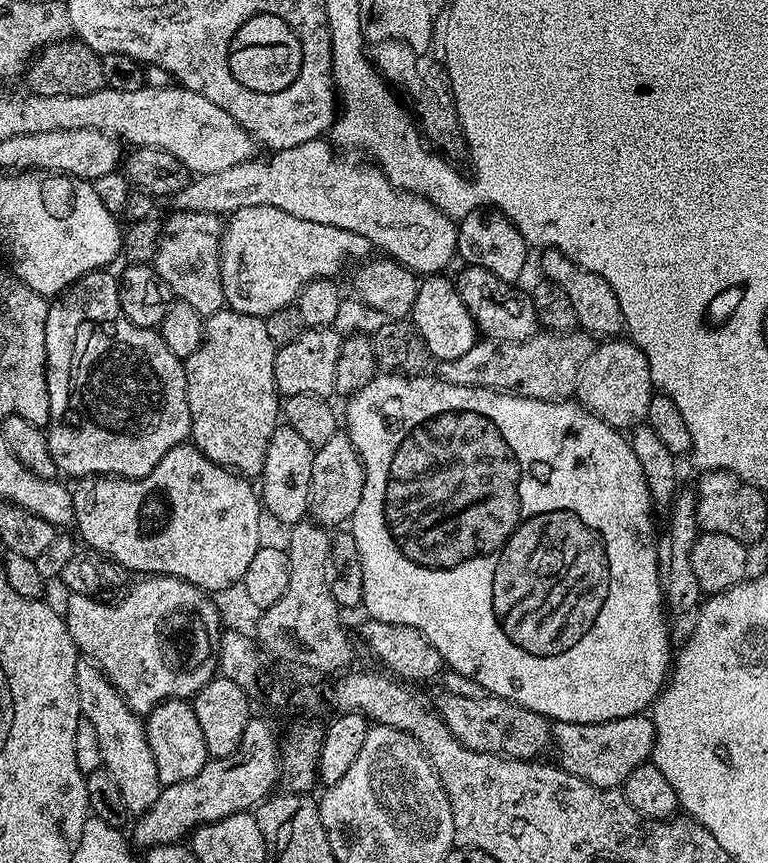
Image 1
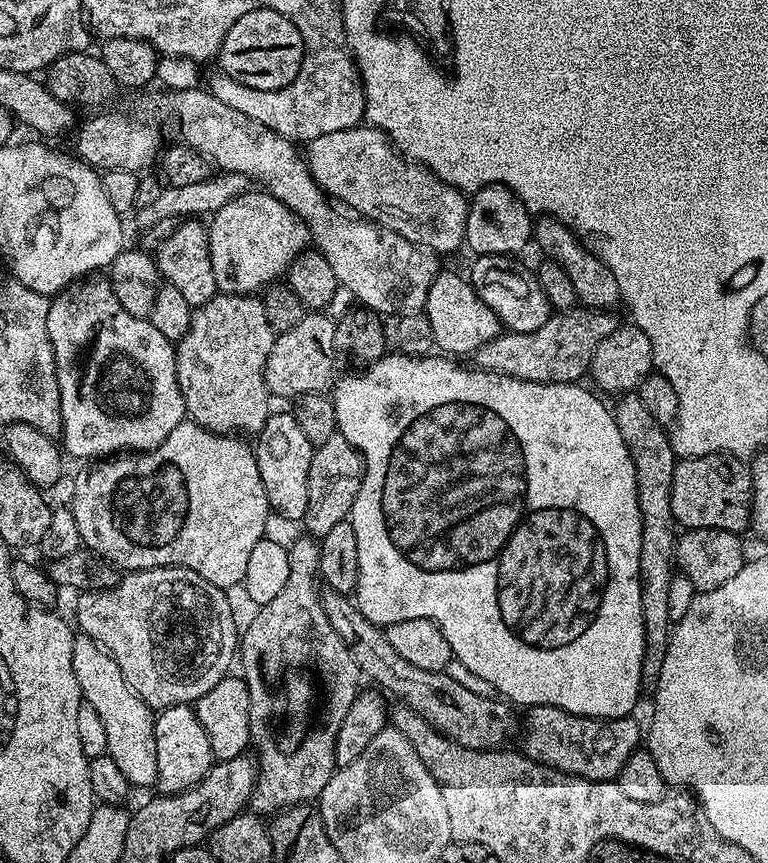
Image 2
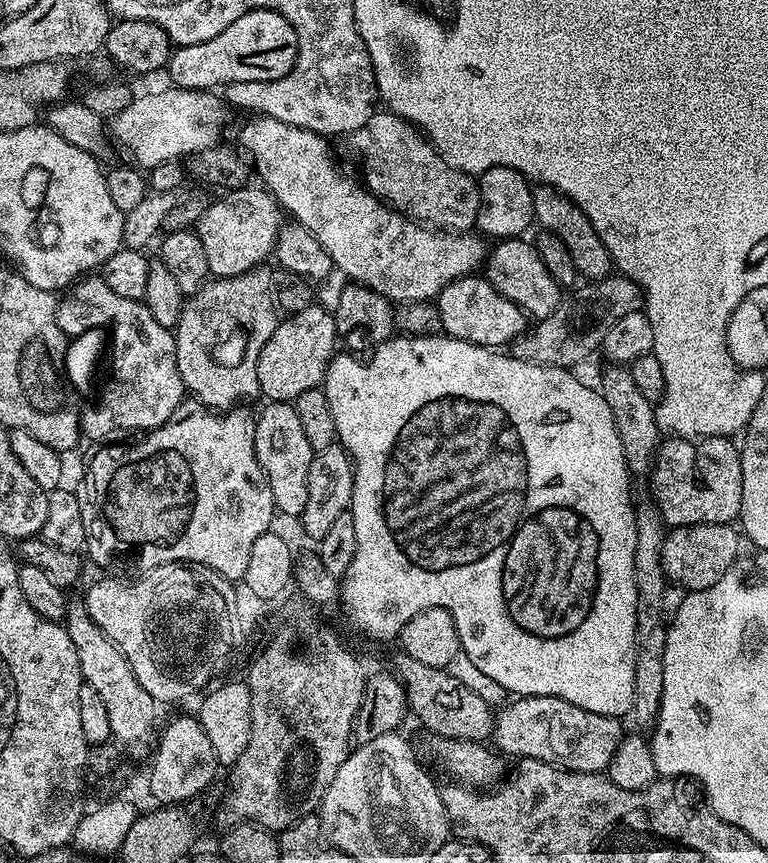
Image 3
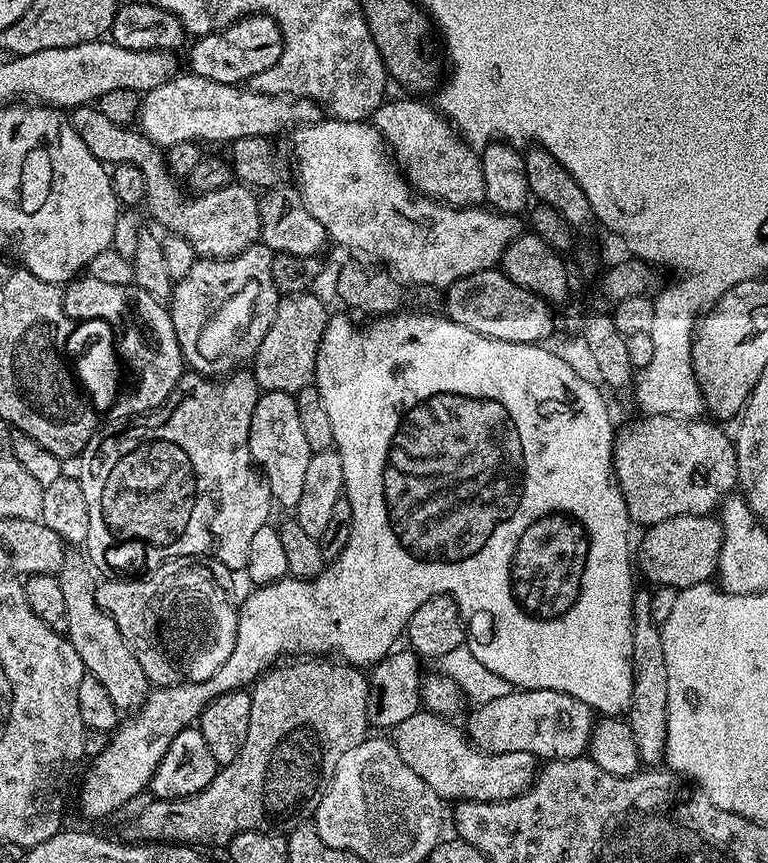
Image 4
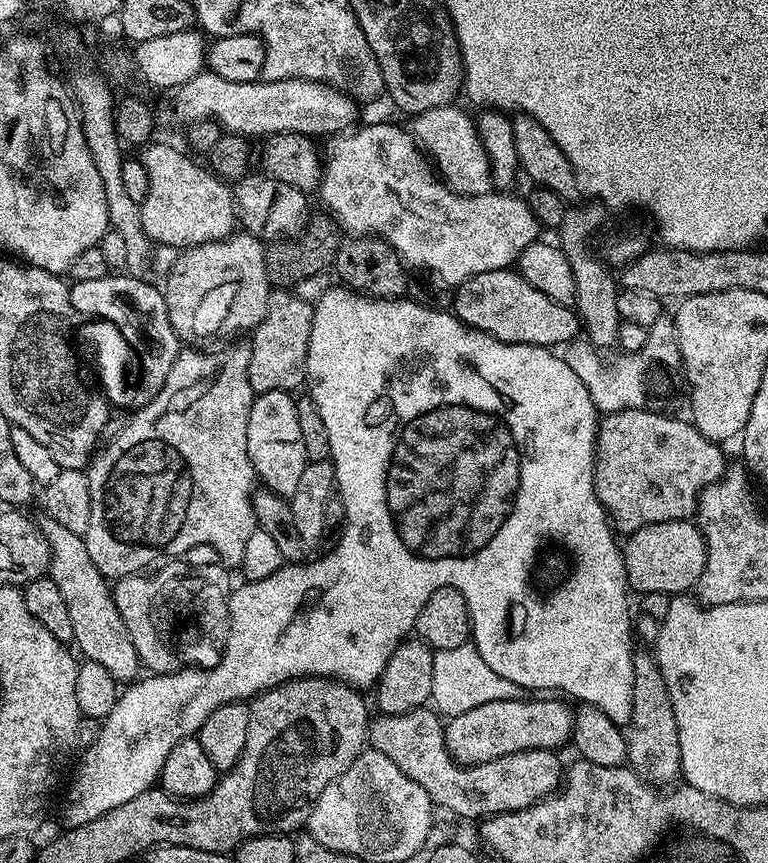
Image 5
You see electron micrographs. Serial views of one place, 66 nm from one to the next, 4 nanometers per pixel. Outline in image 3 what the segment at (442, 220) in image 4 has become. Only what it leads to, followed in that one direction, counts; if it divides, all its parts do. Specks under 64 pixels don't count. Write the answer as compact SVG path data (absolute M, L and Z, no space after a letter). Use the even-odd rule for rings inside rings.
M259 114L253 115L248 118L248 121L240 128L240 144L243 155L250 161L251 167L254 169L255 175L260 175L259 183L263 185L267 191L272 193L273 200L280 205L285 213L288 212L295 223L301 224L306 231L318 240L322 246L322 250L326 250L326 254L332 259L335 271L338 273L345 272L348 275L349 281L364 285L369 290L378 292L385 297L389 302L395 302L397 305L413 304L419 300L431 301L433 298L439 296L440 291L448 285L451 280L457 280L463 276L471 276L483 265L486 259L486 247L484 248L485 241L476 234L445 234L440 230L433 230L428 226L421 226L417 221L393 210L384 201L376 199L367 188L356 184L348 176L343 176L342 173L336 169L336 164L330 157L324 153L324 144L326 144L325 137L319 136L317 132L311 132L305 128L292 128L286 122L278 122L278 118L270 118L269 116L261 116Z

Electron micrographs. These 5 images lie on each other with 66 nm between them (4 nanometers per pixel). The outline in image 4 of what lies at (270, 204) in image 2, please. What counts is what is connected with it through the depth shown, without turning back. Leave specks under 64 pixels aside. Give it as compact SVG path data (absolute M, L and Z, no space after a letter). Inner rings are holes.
M163 155L156 158L147 159L147 168L142 172L142 188L148 191L148 212L165 228L165 233L173 236L180 236L196 249L197 253L210 258L228 258L238 252L243 252L246 248L251 248L253 244L261 239L261 217L256 217L256 208L252 205L252 196L247 187L229 186L215 188L212 191L192 194L187 200L180 193L180 188L172 173L165 167L166 160Z

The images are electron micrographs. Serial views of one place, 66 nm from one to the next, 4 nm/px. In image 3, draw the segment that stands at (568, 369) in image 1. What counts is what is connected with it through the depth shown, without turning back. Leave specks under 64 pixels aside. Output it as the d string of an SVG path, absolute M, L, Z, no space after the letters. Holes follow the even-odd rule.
M611 274L602 280L585 283L585 288L577 287L571 294L565 295L560 301L558 310L554 310L554 314L550 314L542 321L535 325L536 329L529 331L520 337L511 345L511 355L516 356L520 360L525 360L531 364L545 364L551 368L567 368L575 369L575 364L580 364L592 352L592 324L599 330L607 330L610 326L614 326L614 322L618 322L618 318L622 318L626 311L626 306L632 306L638 300L638 288L631 279L625 278L620 274Z

